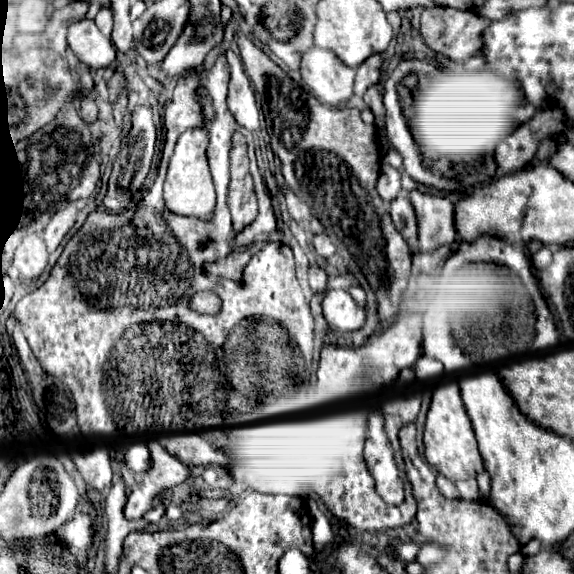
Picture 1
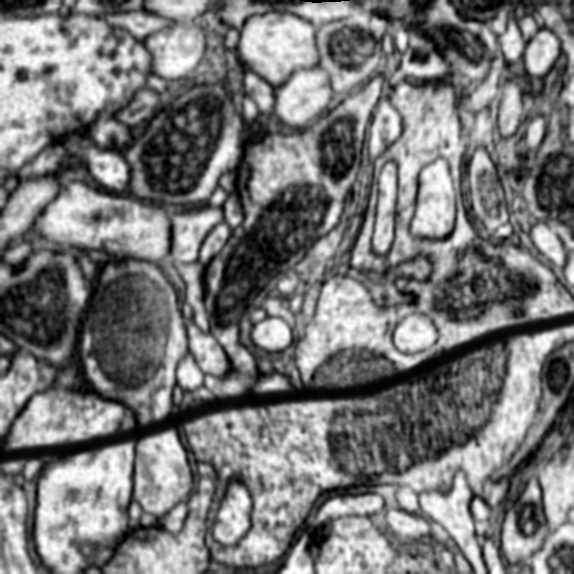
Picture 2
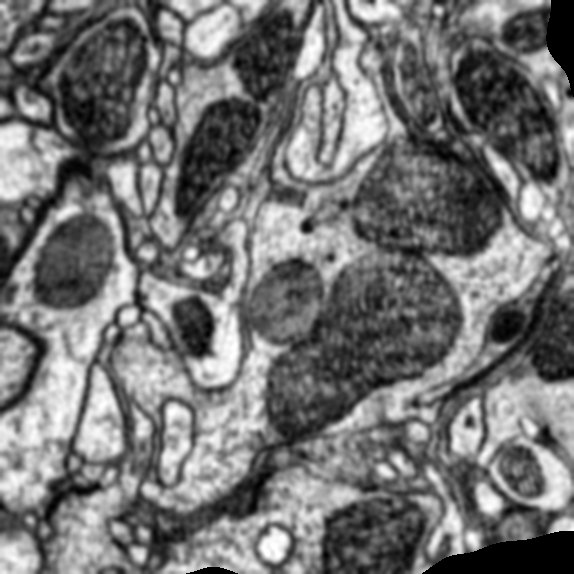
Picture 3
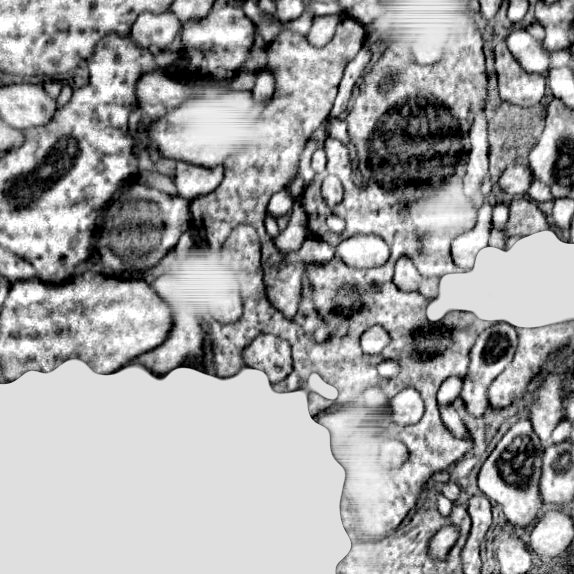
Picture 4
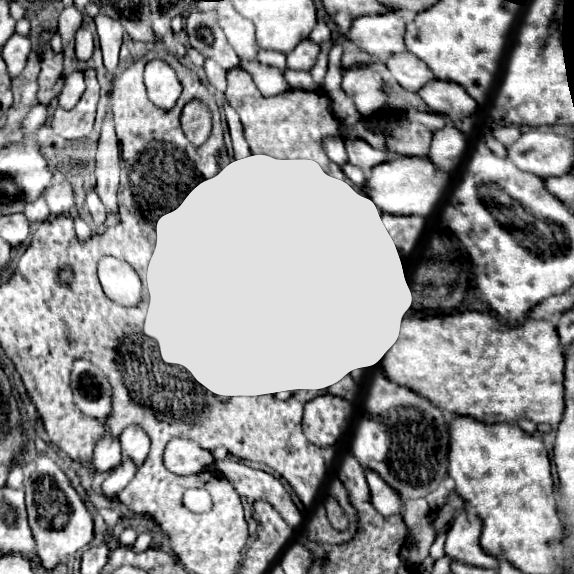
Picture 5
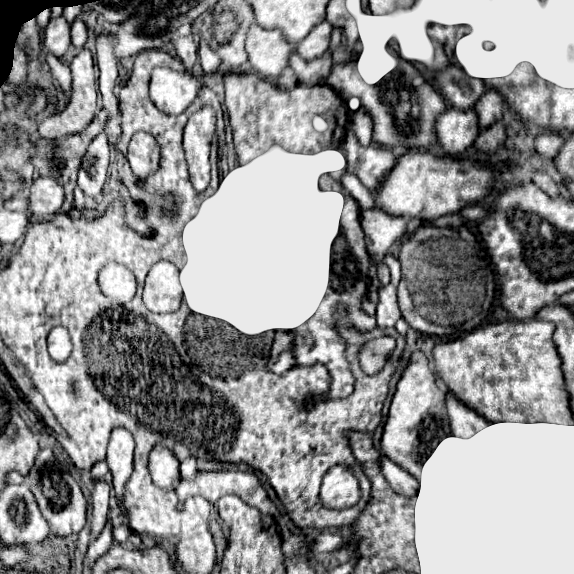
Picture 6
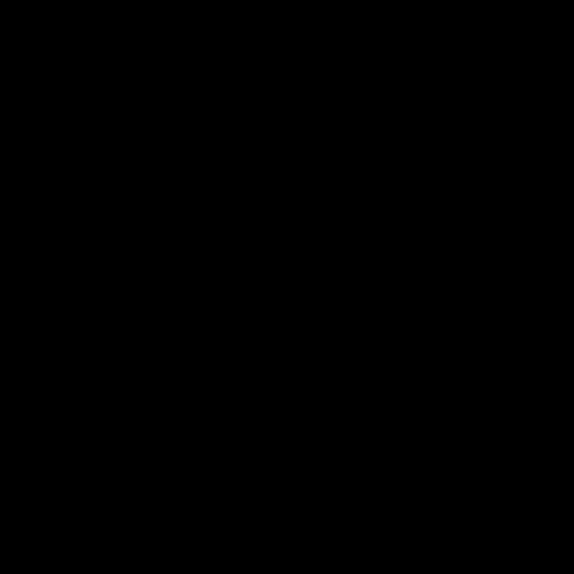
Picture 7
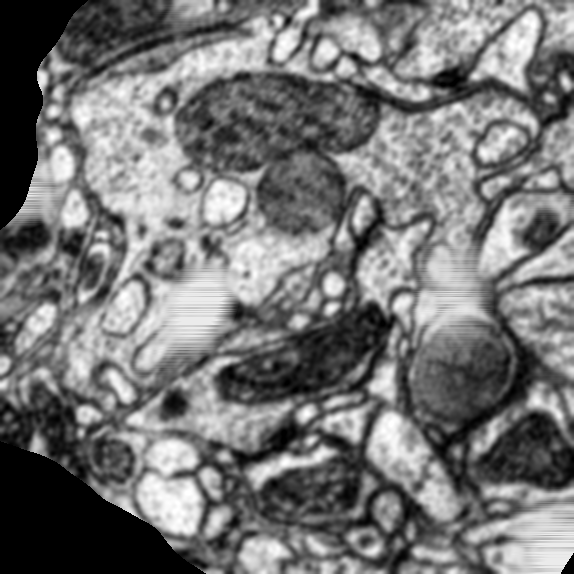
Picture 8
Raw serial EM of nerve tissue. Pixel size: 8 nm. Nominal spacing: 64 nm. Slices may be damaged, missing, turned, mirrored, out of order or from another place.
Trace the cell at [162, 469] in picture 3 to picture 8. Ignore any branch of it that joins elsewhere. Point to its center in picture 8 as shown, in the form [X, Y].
[501, 140]

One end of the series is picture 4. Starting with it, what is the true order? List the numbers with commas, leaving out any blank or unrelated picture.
4, 5, 6, 8, 2, 1, 3

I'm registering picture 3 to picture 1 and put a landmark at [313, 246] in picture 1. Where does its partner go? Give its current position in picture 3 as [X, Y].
[237, 201]

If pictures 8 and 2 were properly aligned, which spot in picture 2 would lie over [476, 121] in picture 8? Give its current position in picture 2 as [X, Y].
[271, 521]

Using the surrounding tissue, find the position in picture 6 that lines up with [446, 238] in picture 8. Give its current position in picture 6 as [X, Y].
[372, 383]

